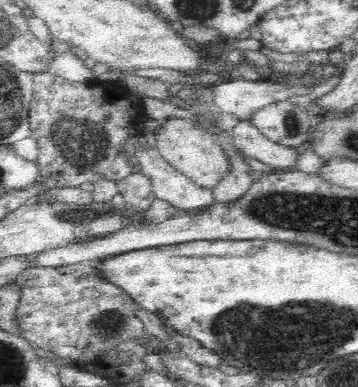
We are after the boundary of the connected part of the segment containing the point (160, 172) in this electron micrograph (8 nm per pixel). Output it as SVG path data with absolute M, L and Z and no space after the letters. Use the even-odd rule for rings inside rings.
M151 145L132 149L130 154L136 157L141 166L140 172L151 181L156 199L178 209L178 214L200 214L215 205L213 190L194 185L188 177L164 161Z

